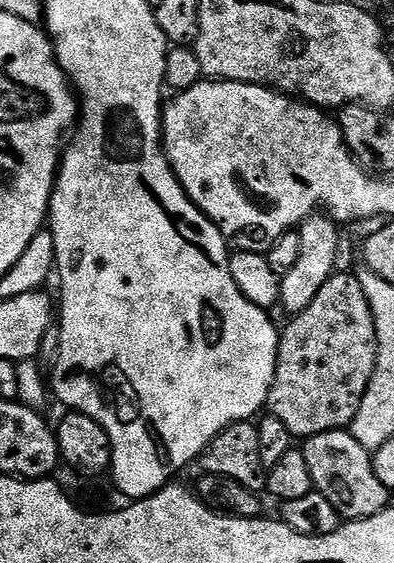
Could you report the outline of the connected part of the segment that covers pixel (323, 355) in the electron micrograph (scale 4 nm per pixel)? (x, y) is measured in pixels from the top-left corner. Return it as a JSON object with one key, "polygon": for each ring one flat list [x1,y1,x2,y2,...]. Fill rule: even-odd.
{"polygon":[[334,273,327,285,319,289,315,301,288,322,280,332,277,344,277,368,273,387,269,390,268,414,279,417,279,421,283,421,283,425,287,425,287,429,291,429,294,437,301,441,319,433,352,428,355,413,359,413,359,405,363,405,367,385,371,385,377,360,375,321,363,285,359,285,356,274]]}

